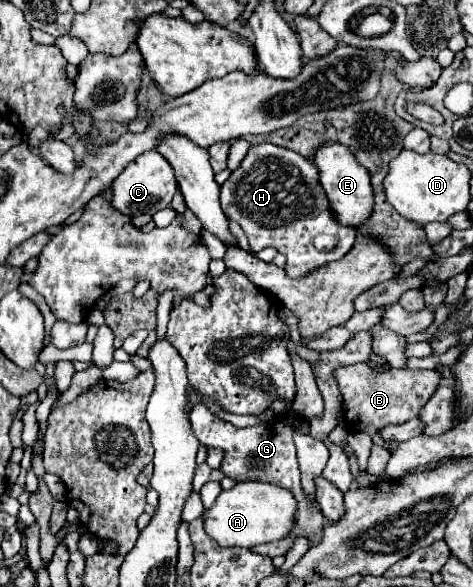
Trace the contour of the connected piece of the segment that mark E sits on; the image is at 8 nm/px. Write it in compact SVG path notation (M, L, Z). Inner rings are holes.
M328 143L328 147L320 147L320 151L316 151L314 165L320 171L320 183L326 191L336 221L346 227L362 227L370 219L374 209L374 193L368 171L364 171L364 167L360 167L356 159L352 159L348 147L340 147L340 143Z

